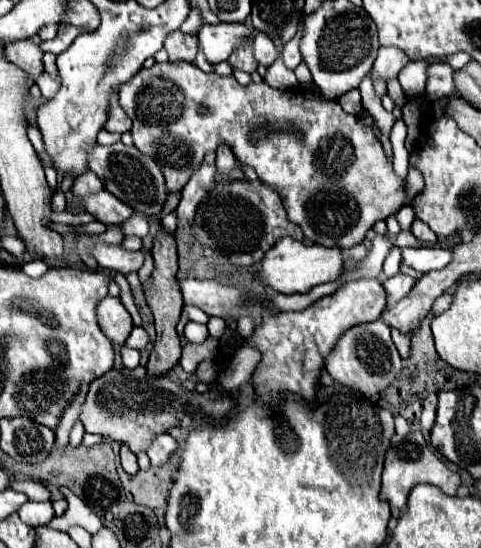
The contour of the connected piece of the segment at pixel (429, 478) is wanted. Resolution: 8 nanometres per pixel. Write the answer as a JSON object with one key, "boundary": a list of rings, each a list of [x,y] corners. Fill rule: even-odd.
{"boundary":[[[410,432],[406,436],[400,436],[400,434],[394,434],[392,436],[392,444],[386,452],[386,460],[384,460],[384,472],[382,472],[382,492],[380,492],[380,498],[382,500],[388,500],[390,506],[396,506],[396,508],[404,508],[406,506],[406,500],[408,500],[408,494],[410,490],[416,486],[416,484],[432,484],[432,486],[438,486],[444,494],[448,496],[454,496],[458,486],[460,486],[460,476],[456,472],[452,472],[426,444],[422,432]]]}

